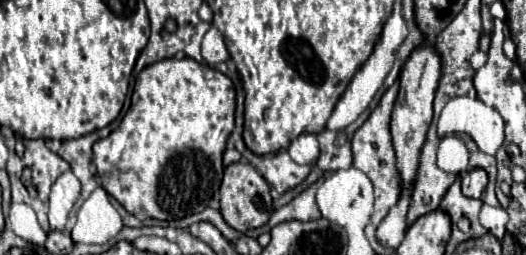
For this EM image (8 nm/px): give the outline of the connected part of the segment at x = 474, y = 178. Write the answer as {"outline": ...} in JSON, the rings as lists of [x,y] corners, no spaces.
{"outline":[[[473,169],[463,177],[463,195],[481,199],[485,187],[487,187],[487,173],[483,169]]]}

